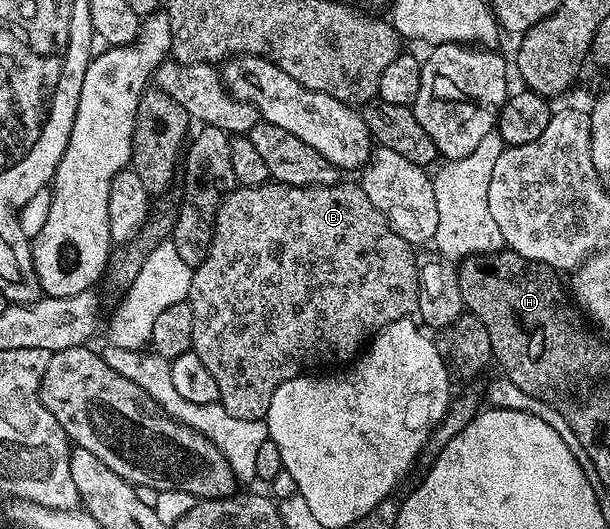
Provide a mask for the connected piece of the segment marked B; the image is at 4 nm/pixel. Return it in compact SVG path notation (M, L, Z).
M275 180L266 181L261 186L237 185L224 196L220 207L216 209L216 220L212 224L212 243L206 260L202 260L202 264L192 271L192 283L186 299L194 312L192 350L198 356L198 360L202 360L206 372L214 376L214 384L218 384L220 393L219 404L224 406L230 416L238 417L239 420L267 419L270 396L274 396L274 392L283 382L302 373L315 371L315 366L332 368L337 364L351 363L357 351L373 335L398 320L415 315L416 305L420 299L420 271L417 255L414 256L412 253L412 243L393 232L392 226L380 215L378 208L370 204L366 192L355 181L341 180L332 186L291 186Z

